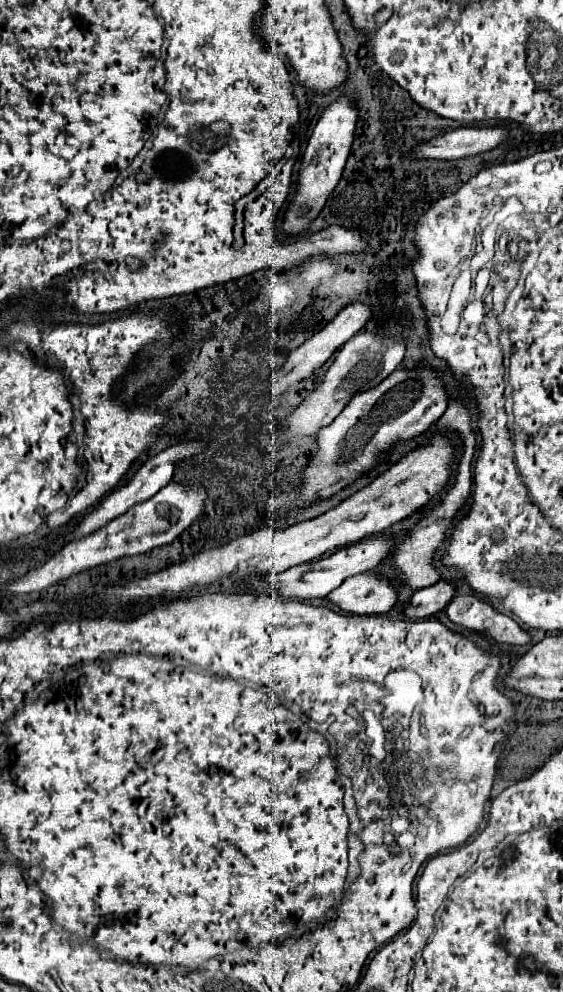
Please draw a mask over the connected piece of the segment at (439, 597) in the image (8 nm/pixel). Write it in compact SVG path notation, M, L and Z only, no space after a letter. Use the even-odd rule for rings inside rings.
M440 579L436 585L432 587L424 587L424 589L418 589L408 607L404 609L404 613L410 617L410 619L424 619L424 617L430 617L442 609L446 609L446 605L452 601L452 597L456 595L456 585L448 579Z

